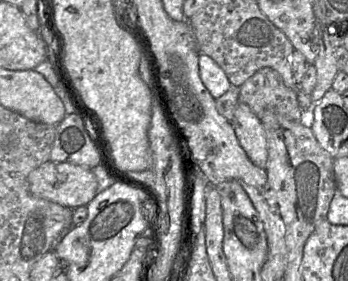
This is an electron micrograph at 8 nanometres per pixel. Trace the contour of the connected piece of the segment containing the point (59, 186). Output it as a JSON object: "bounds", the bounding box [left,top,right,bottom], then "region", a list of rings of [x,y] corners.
{"bounds":[28,161,98,209],"region":[[[47,161],[28,175],[29,189],[39,198],[70,209],[87,204],[98,194],[98,182],[92,169]]]}

